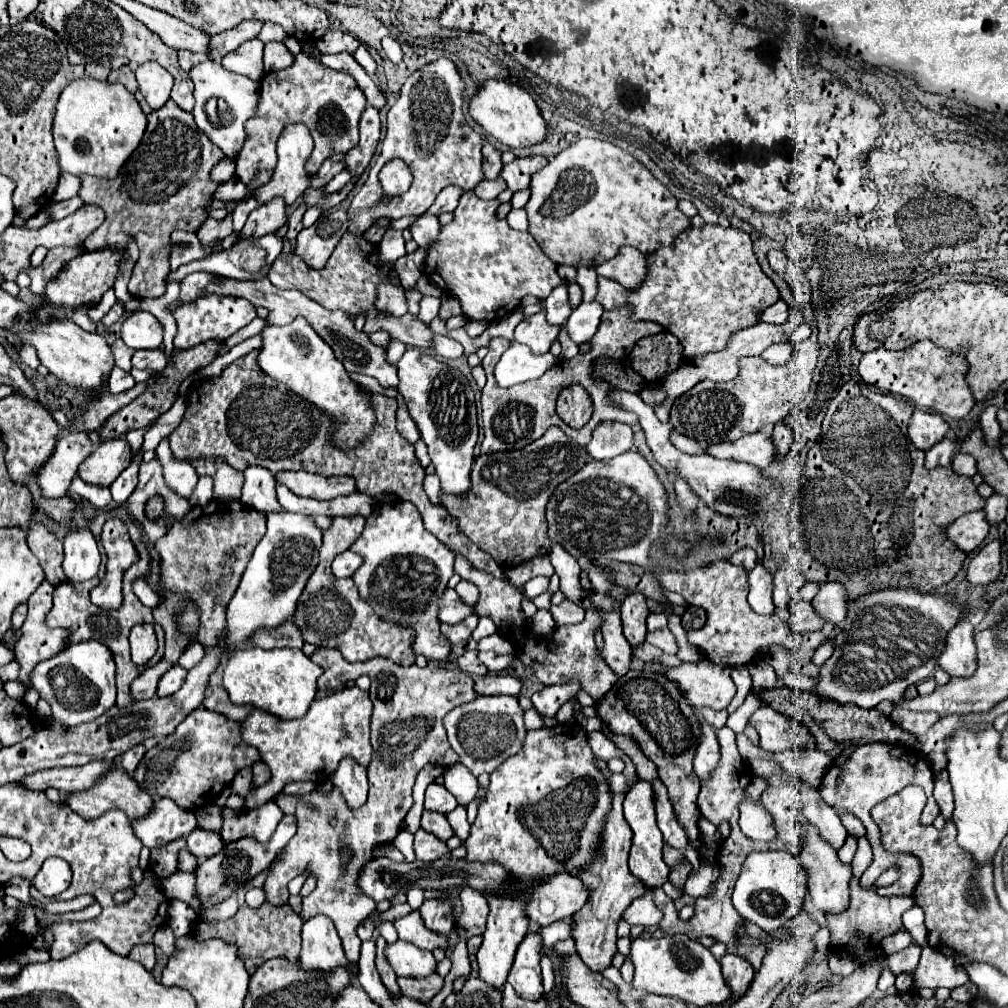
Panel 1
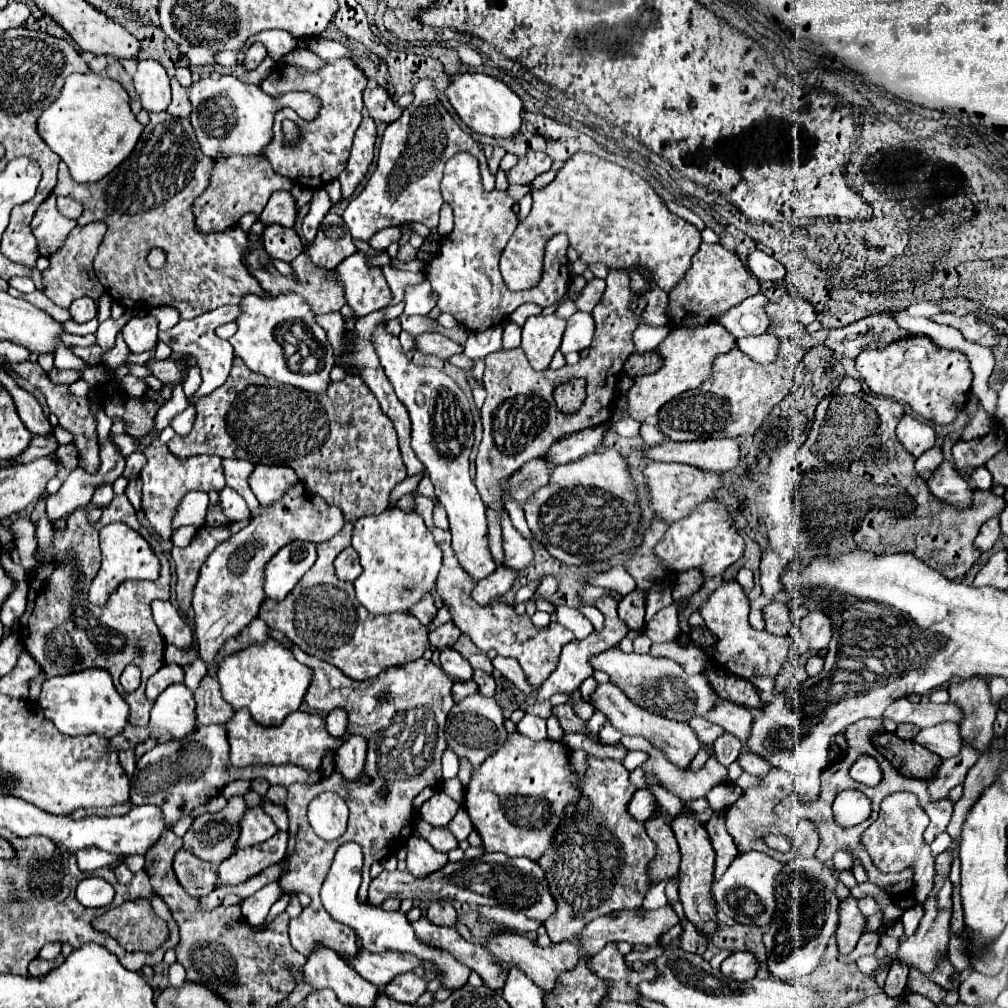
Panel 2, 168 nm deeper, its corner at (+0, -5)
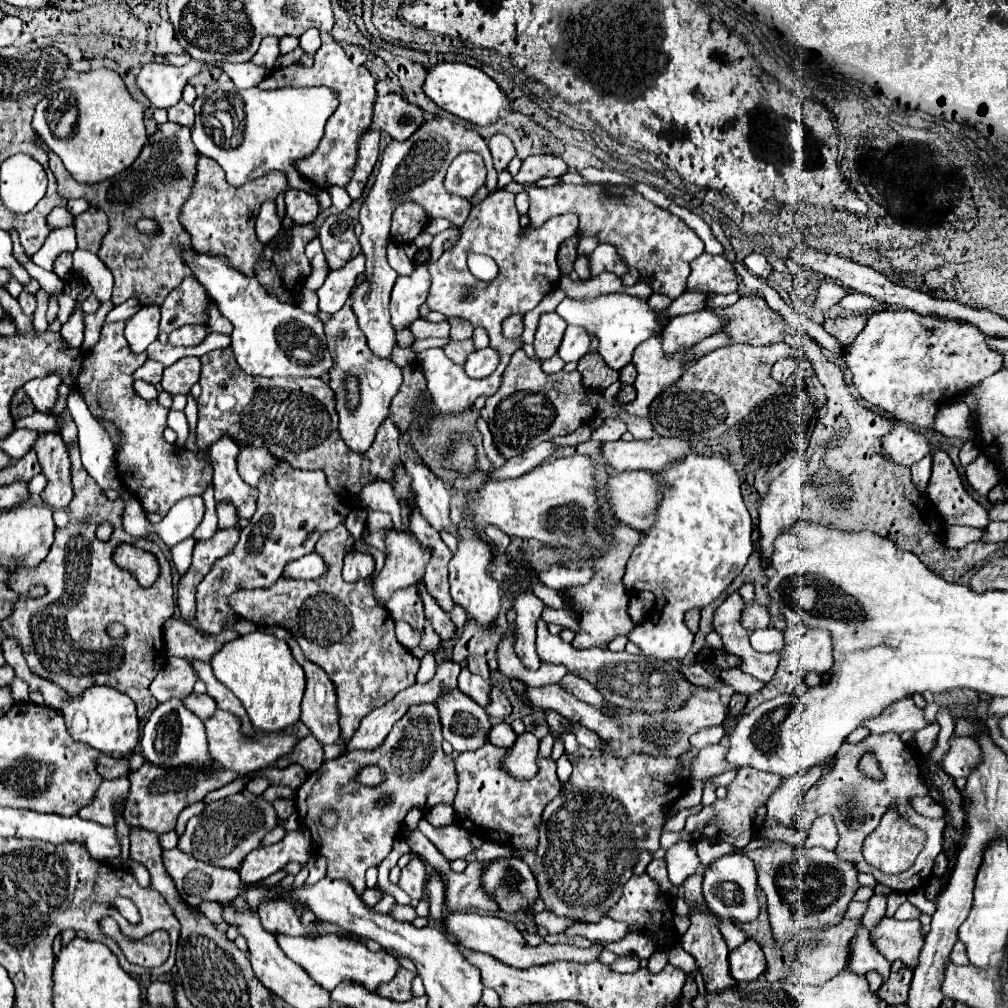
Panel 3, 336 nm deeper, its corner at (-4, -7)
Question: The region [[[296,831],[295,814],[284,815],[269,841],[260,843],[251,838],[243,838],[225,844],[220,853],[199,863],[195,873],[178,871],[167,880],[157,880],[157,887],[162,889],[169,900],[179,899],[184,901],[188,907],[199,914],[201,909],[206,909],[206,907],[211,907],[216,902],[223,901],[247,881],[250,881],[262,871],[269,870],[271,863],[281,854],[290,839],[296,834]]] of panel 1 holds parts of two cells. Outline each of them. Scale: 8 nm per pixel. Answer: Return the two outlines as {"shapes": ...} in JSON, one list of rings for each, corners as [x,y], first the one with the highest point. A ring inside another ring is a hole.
{"shapes":[[[[295,814],[284,815],[269,841],[260,843],[251,838],[238,839],[238,841],[225,844],[223,850],[217,855],[199,863],[195,874],[197,878],[197,898],[201,901],[201,909],[206,909],[206,907],[211,907],[216,902],[223,901],[247,881],[250,881],[262,871],[269,870],[271,863],[281,854],[290,839],[296,834],[296,831]]],[[[178,871],[167,880],[157,880],[157,887],[169,900],[184,901],[196,913],[201,911],[201,901],[197,898],[196,874]]]]}

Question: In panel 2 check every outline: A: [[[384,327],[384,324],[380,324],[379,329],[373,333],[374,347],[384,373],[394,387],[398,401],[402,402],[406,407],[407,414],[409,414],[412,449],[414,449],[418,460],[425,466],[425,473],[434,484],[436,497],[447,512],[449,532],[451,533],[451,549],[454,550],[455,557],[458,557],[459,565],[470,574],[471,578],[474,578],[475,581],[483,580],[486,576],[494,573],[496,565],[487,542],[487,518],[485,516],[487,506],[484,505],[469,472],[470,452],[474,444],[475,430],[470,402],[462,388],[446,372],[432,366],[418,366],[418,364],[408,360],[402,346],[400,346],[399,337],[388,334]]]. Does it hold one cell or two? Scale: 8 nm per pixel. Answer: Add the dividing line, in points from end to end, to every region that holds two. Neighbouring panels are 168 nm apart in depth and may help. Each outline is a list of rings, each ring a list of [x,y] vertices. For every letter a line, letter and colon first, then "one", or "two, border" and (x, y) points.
A: one

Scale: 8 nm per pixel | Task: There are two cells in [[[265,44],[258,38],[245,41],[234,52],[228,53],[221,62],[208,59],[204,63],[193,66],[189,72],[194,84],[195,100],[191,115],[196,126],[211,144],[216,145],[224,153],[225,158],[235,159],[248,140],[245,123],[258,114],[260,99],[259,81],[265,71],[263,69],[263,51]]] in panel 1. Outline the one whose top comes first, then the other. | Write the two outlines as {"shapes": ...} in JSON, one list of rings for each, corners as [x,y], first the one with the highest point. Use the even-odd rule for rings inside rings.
{"shapes":[[[[258,38],[245,41],[234,52],[228,53],[221,60],[223,69],[237,73],[259,82],[265,75],[263,69],[263,51],[265,44]]],[[[214,59],[193,66],[189,77],[194,84],[195,104],[191,115],[196,126],[210,139],[211,144],[219,147],[225,158],[235,159],[248,140],[245,123],[258,114],[259,82],[223,69],[221,62]]]]}

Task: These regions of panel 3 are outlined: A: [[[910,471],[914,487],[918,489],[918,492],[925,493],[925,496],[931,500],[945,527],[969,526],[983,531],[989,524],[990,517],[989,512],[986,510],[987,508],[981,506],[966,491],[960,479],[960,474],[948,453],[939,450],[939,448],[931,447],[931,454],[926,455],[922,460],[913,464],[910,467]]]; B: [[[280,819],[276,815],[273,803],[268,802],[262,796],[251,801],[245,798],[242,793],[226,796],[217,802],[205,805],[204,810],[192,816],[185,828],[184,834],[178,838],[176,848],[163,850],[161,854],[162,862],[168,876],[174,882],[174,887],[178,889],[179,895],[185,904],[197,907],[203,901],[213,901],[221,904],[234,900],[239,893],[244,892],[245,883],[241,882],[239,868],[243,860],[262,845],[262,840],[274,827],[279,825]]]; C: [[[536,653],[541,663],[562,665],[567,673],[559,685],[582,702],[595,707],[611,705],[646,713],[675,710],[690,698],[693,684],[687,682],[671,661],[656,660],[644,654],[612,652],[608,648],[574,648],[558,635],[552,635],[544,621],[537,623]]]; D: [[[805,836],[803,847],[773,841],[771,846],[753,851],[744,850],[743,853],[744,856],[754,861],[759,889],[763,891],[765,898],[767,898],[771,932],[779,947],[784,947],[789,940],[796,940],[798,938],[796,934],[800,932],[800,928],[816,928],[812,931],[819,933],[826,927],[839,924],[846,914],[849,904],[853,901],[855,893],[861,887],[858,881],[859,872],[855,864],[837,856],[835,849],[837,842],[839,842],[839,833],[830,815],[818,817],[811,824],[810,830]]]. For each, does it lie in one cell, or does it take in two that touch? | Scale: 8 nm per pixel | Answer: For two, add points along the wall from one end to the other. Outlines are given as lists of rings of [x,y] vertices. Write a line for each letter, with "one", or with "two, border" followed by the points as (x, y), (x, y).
A: two, border (931, 454), (930, 476), (924, 490), (925, 492)
B: two, border (176, 847), (205, 863), (228, 867), (238, 871)
C: two, border (567, 673), (573, 673), (591, 683), (608, 703)
D: two, border (803, 847), (819, 845), (834, 851)

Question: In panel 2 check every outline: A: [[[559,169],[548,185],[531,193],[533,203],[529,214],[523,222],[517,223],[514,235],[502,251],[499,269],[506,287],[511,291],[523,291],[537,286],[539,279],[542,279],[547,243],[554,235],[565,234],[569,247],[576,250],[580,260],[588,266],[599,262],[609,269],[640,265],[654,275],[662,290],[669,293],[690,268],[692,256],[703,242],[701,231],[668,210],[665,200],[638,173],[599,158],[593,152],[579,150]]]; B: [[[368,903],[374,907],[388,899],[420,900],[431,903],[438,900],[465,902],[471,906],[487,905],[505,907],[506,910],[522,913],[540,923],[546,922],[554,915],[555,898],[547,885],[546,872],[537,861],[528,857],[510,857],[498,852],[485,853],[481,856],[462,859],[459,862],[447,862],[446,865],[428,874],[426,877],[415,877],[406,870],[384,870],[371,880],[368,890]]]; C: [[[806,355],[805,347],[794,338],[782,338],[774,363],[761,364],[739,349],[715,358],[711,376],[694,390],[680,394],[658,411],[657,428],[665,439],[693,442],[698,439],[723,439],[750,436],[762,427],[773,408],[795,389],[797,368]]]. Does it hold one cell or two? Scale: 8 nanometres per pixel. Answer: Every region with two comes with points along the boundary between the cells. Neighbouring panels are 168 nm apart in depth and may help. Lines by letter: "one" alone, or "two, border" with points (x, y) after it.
A: one
B: one
C: one

